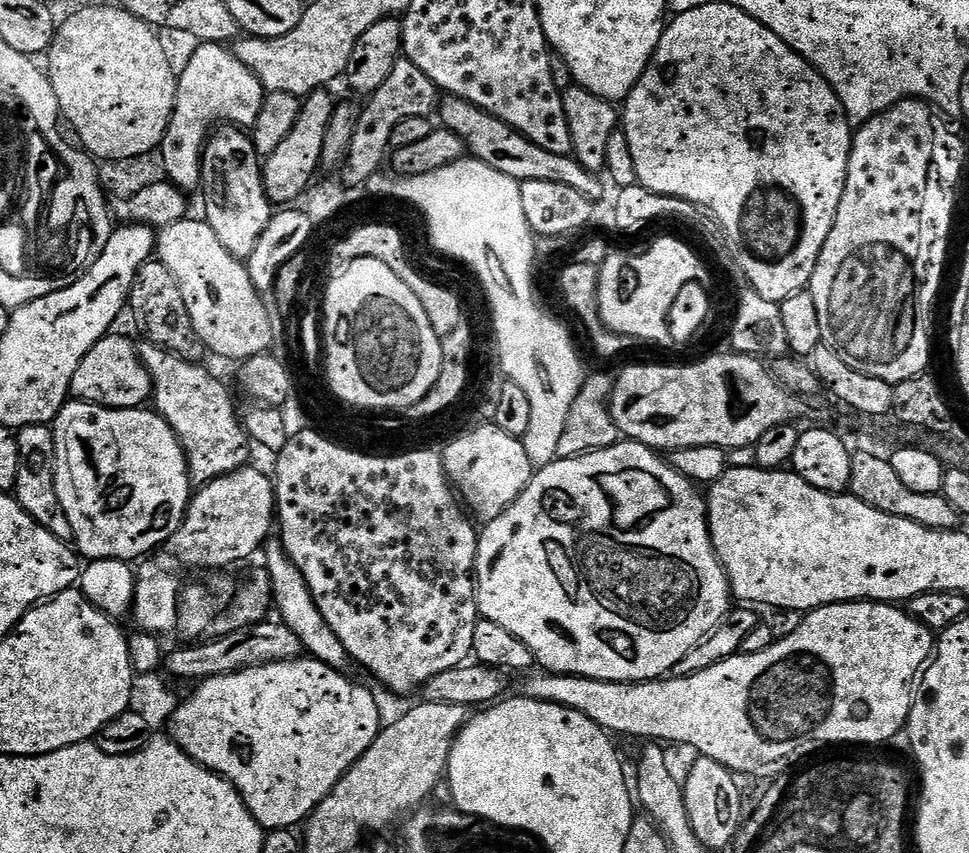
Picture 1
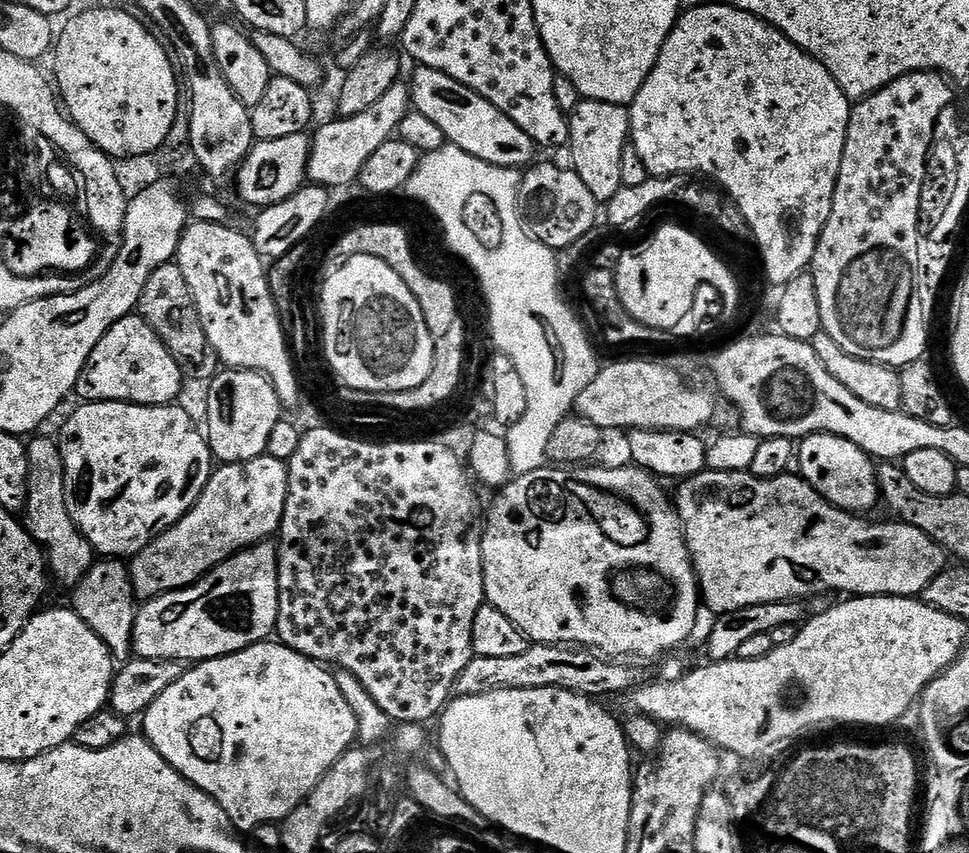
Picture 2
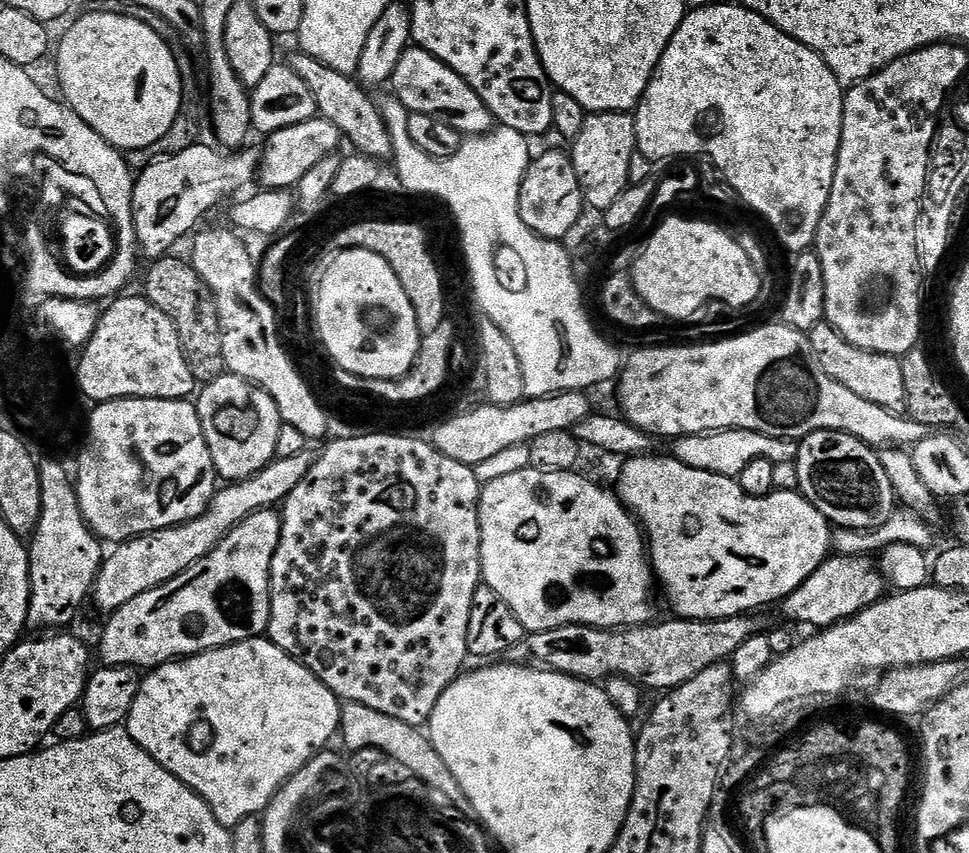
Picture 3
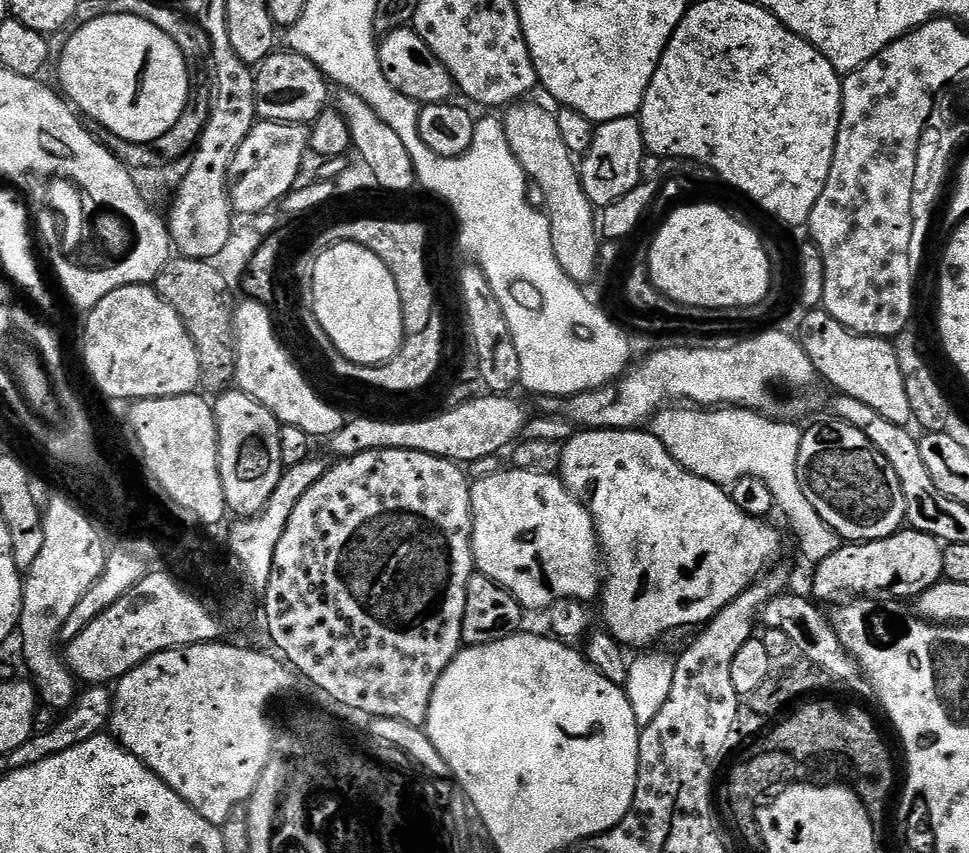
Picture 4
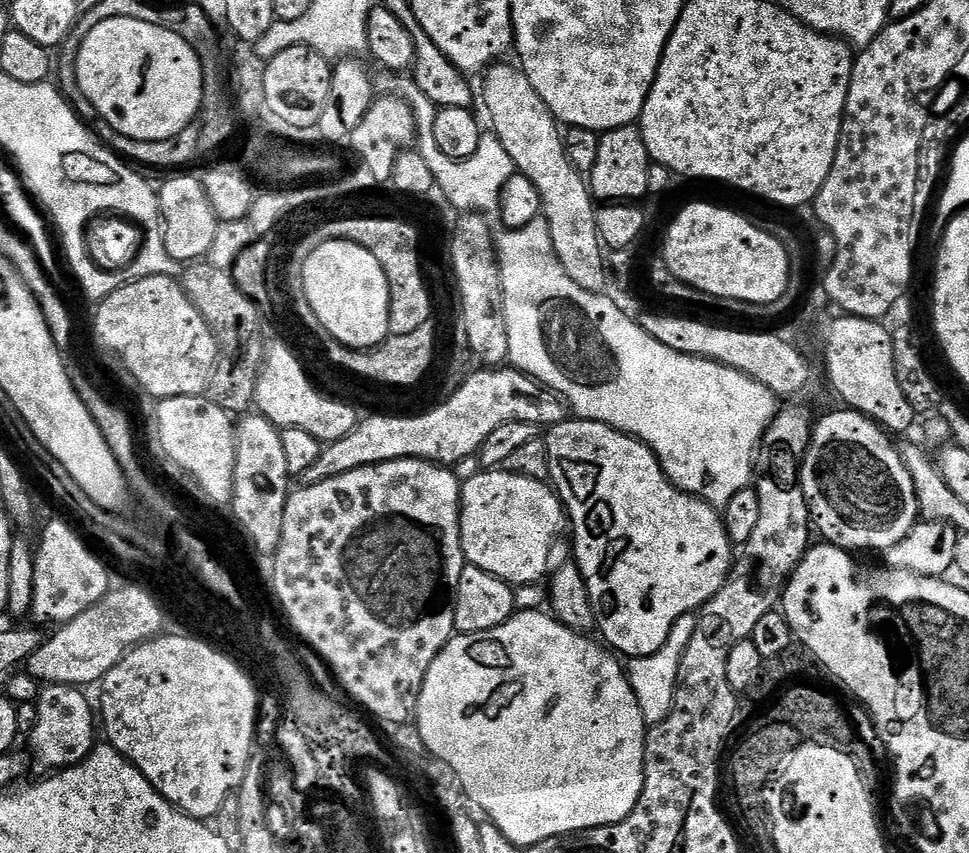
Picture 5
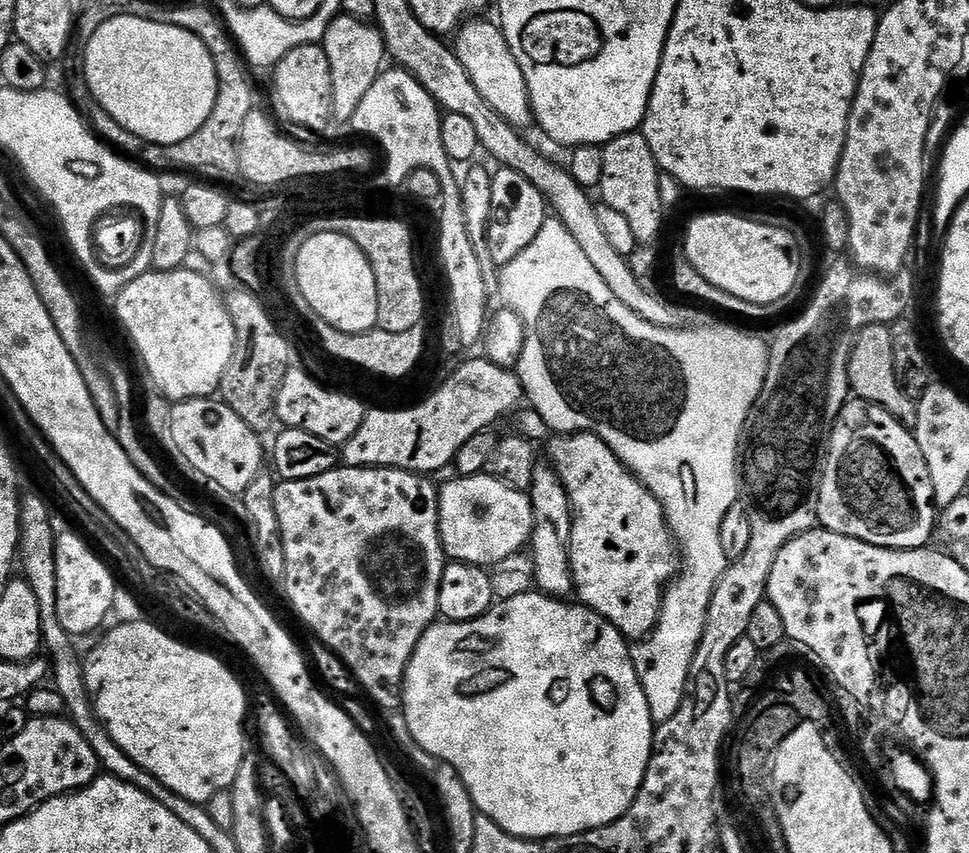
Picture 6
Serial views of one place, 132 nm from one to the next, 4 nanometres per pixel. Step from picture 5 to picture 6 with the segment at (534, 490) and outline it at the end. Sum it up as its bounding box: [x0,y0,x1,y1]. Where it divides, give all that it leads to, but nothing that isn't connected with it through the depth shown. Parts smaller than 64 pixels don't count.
[438,476,536,566]

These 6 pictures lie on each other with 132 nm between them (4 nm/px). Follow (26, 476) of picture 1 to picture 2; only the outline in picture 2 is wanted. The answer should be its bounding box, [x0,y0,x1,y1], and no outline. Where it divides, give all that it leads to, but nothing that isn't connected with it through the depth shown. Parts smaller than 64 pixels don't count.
[22,434,94,590]

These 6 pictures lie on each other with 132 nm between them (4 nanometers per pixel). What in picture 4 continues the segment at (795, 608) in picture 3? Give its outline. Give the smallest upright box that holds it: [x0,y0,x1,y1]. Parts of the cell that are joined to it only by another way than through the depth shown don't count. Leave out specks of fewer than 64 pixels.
[811,526,945,602]

